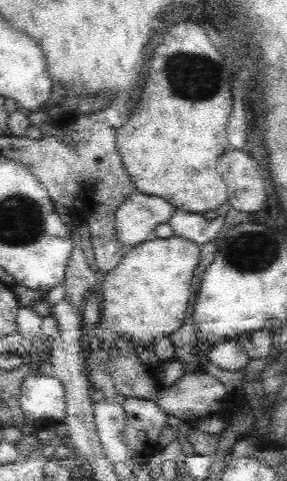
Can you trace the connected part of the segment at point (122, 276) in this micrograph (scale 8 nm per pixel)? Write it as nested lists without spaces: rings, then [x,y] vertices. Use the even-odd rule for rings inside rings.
[[[172,235],[169,238],[158,238],[156,236],[150,237],[148,240],[141,242],[140,244],[135,244],[130,248],[131,251],[126,253],[122,260],[116,265],[116,268],[110,270],[110,272],[104,273],[104,281],[102,283],[102,294],[103,294],[103,302],[104,302],[104,315],[101,315],[100,322],[97,324],[96,328],[92,331],[96,334],[100,340],[106,338],[106,343],[110,345],[110,347],[114,347],[118,349],[118,351],[128,355],[128,354],[137,354],[138,346],[144,346],[151,349],[156,340],[159,340],[163,337],[170,337],[178,328],[182,327],[184,324],[184,320],[187,316],[189,316],[190,312],[186,314],[186,308],[191,306],[193,303],[194,294],[191,288],[191,282],[193,280],[193,272],[199,263],[200,256],[200,246],[195,242],[190,240],[186,240],[184,238],[180,238],[179,236]]]

